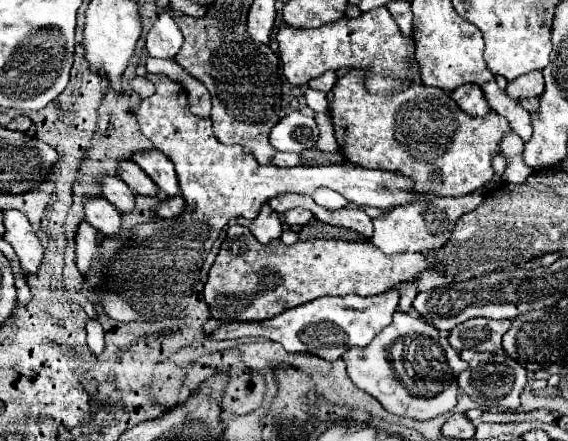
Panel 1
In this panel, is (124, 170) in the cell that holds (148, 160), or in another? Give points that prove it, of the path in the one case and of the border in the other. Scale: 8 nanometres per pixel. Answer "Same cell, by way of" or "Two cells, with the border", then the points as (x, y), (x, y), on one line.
Two cells, with the border (132, 160), (149, 175), (152, 182), (155, 182), (159, 189)

